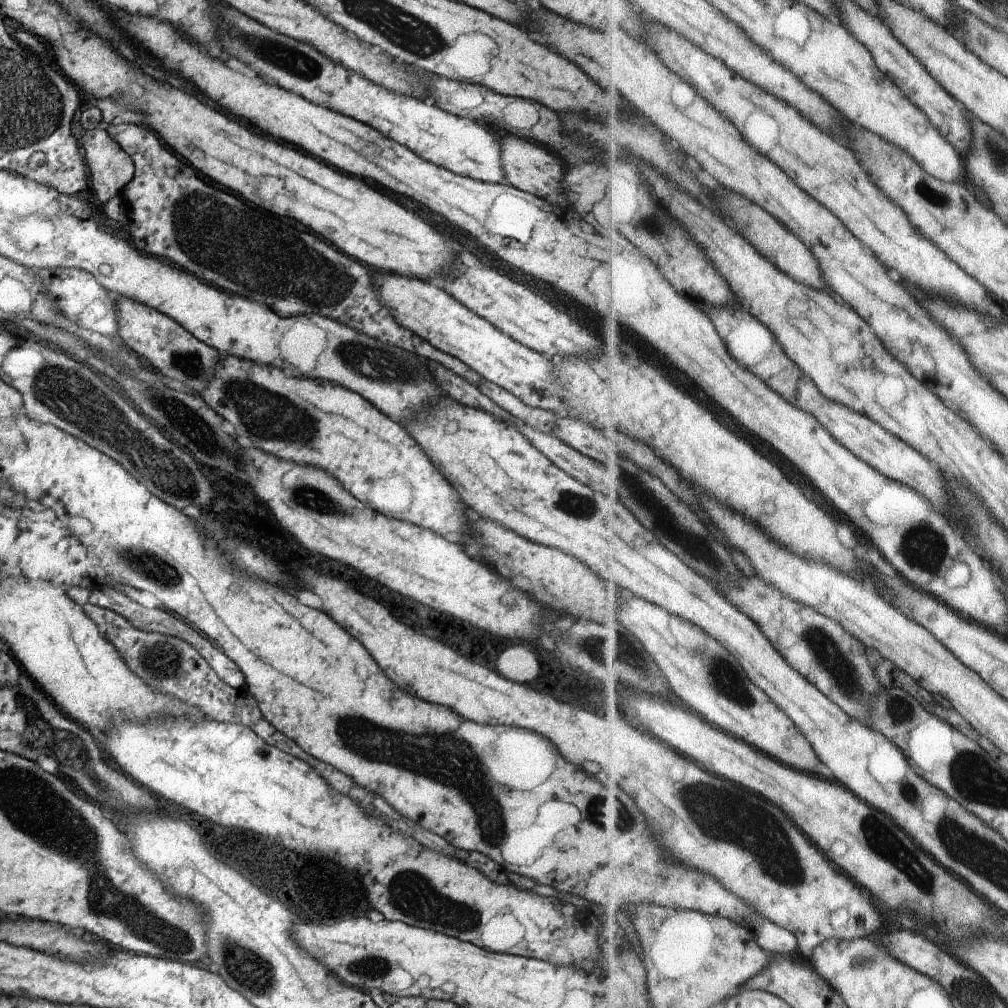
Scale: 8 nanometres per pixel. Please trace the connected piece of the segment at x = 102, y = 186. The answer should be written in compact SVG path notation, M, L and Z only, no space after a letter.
M106 124L88 129L83 139L92 186L98 199L106 204L132 180L135 168L131 165L129 153L124 152L106 132Z

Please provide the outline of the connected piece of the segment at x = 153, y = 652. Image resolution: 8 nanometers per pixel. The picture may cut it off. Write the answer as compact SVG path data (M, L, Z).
M84 604L84 612L96 622L102 636L109 638L114 648L124 658L126 666L157 692L174 696L188 706L198 706L202 714L218 722L232 723L254 728L260 724L263 714L256 699L248 694L245 686L232 688L223 683L198 651L185 640L170 635L142 632L134 628L126 618L112 610Z

